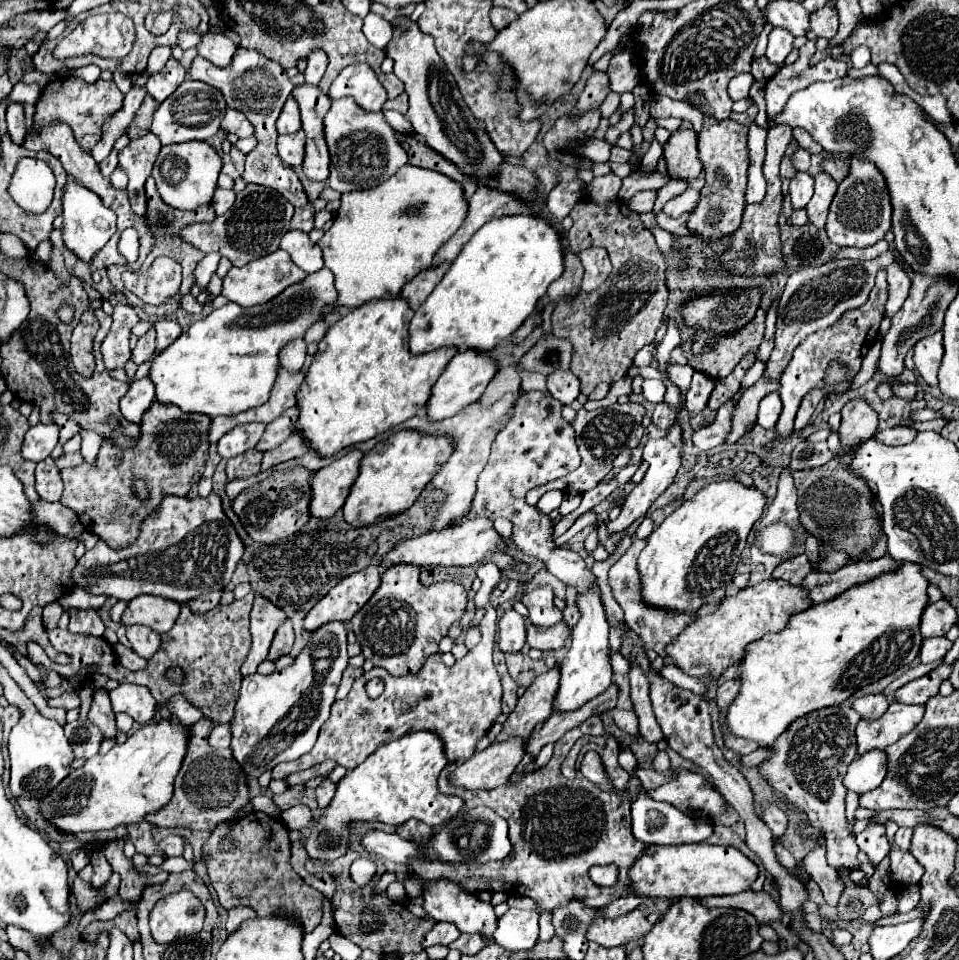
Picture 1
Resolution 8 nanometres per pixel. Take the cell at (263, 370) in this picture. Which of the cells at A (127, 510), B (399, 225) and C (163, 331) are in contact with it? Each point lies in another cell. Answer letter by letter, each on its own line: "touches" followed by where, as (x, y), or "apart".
A: touches (191, 412)
B: touches (333, 284)
C: touches (171, 343)

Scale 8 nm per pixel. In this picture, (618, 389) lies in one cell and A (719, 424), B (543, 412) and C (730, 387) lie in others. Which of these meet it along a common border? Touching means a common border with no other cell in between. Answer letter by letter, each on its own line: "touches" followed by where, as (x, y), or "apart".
A: apart
B: apart
C: apart

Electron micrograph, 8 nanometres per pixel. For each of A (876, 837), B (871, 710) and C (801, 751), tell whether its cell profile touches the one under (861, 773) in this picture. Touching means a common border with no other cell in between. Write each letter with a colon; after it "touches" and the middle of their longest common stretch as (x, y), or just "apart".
A: apart
B: apart
C: touches (846, 772)

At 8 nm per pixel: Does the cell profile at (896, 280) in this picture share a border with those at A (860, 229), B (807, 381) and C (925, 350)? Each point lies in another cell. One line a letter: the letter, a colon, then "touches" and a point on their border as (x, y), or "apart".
A: apart
B: touches (887, 292)
C: apart

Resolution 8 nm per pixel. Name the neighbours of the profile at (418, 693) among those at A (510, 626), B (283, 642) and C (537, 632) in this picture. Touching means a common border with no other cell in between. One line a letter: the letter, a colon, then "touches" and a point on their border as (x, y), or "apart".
A: touches (497, 631)
B: apart
C: apart

